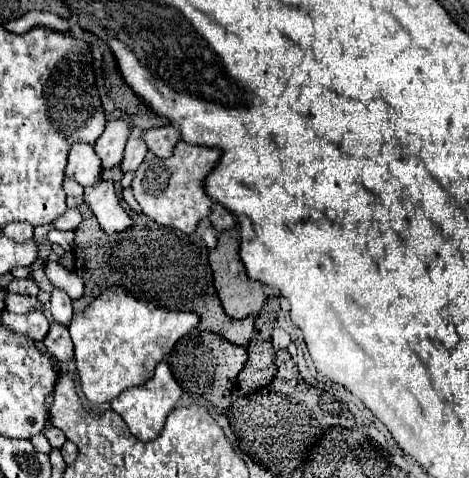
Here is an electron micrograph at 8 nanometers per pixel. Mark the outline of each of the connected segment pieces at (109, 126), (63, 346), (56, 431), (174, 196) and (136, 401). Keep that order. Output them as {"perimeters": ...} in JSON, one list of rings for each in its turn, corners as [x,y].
{"perimeters":[[[[122,120],[106,122],[102,136],[94,144],[94,152],[102,160],[104,168],[112,168],[112,166],[120,164],[128,134],[130,134],[130,130],[128,130],[126,122],[122,122]]],[[[50,324],[50,330],[44,338],[44,346],[58,362],[66,362],[66,360],[74,358],[74,346],[70,340],[68,328],[64,328],[60,324]]],[[[48,428],[46,432],[44,432],[44,436],[48,438],[48,442],[52,444],[52,448],[62,448],[64,446],[64,442],[66,442],[66,436],[62,434],[62,430],[60,428]]],[[[178,142],[170,158],[148,156],[142,166],[134,172],[132,194],[138,200],[142,212],[162,226],[176,228],[184,234],[192,234],[196,224],[210,214],[212,200],[204,192],[204,178],[216,166],[220,158],[218,148],[202,148],[186,142]]],[[[160,362],[150,380],[146,380],[142,386],[132,386],[130,390],[124,390],[118,398],[114,398],[114,402],[110,406],[116,414],[120,414],[124,418],[130,432],[138,440],[148,442],[148,440],[154,440],[162,432],[166,416],[176,408],[176,402],[180,400],[180,396],[182,396],[182,388],[174,380],[170,368],[166,366],[166,362]]]]}

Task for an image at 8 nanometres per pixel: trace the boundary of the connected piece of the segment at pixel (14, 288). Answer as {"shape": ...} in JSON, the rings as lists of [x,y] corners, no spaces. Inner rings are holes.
{"shape":[[[24,278],[24,280],[12,280],[10,286],[8,286],[10,292],[14,294],[26,294],[26,296],[36,296],[38,294],[38,284],[30,278]]]}

